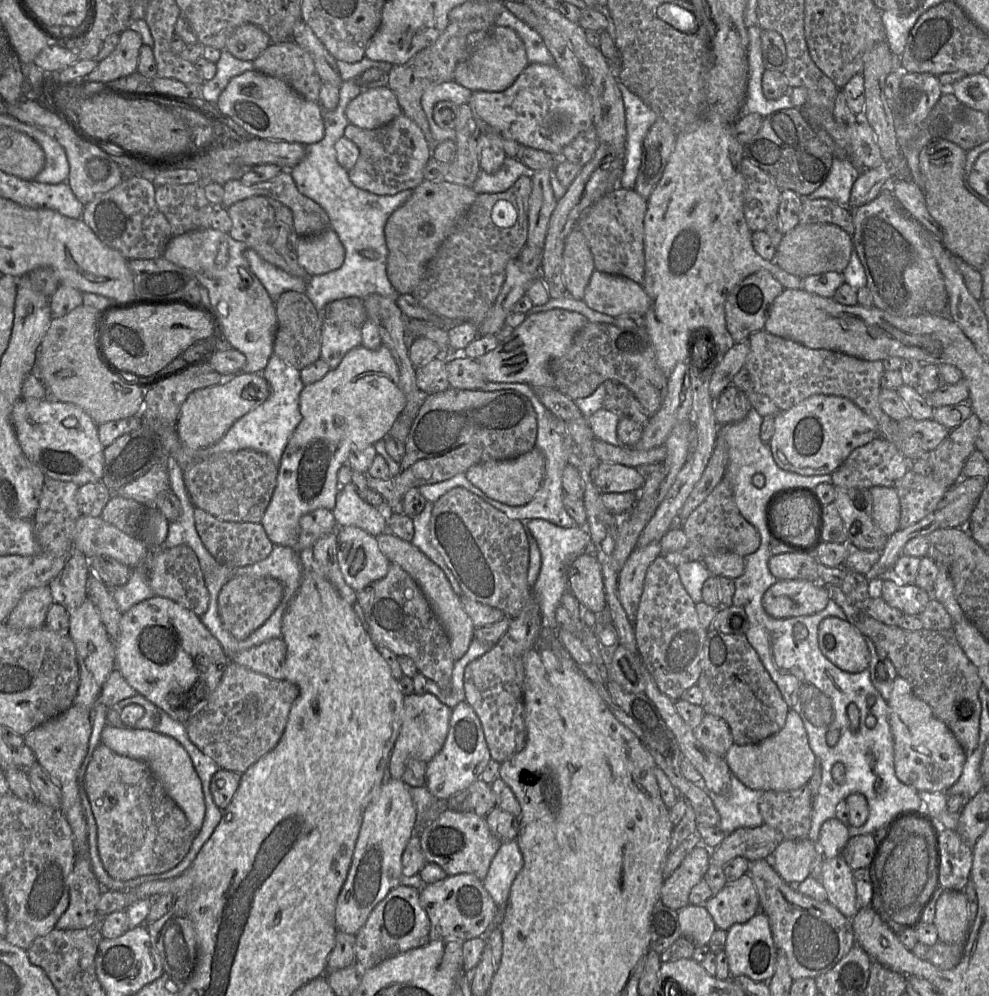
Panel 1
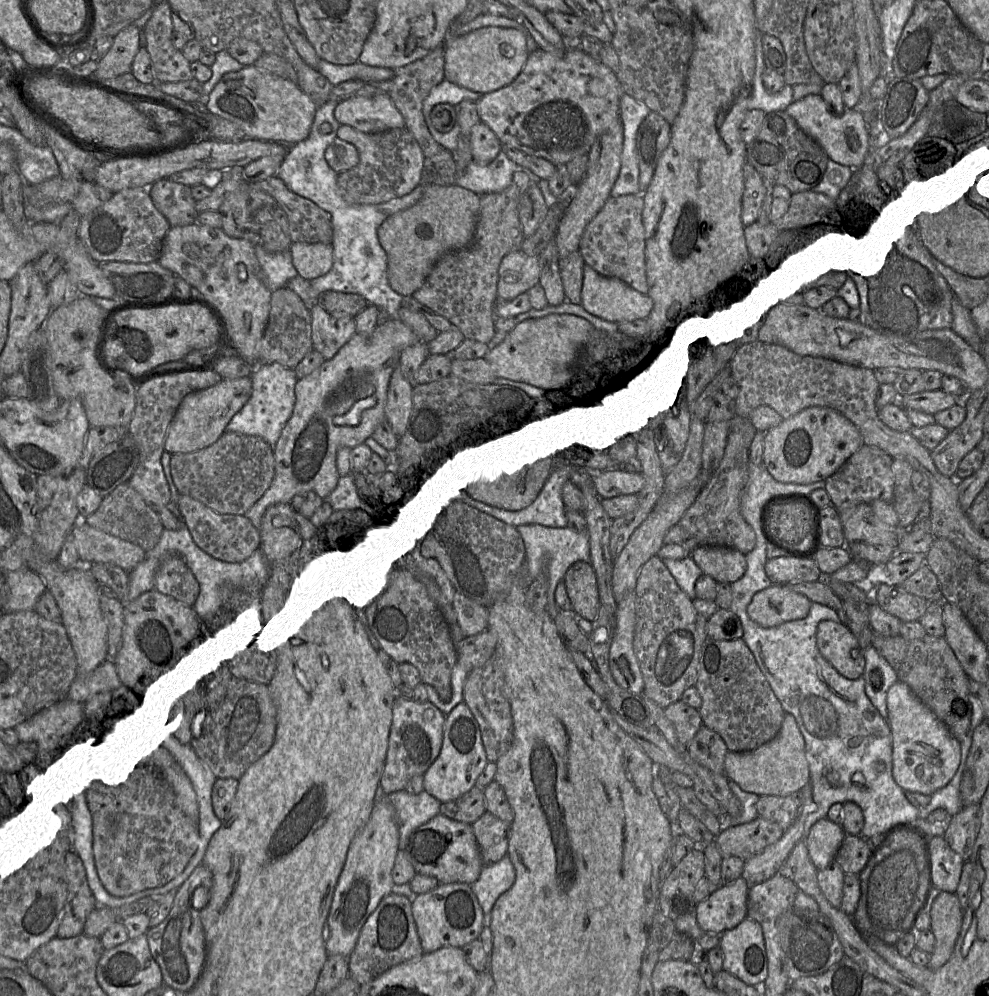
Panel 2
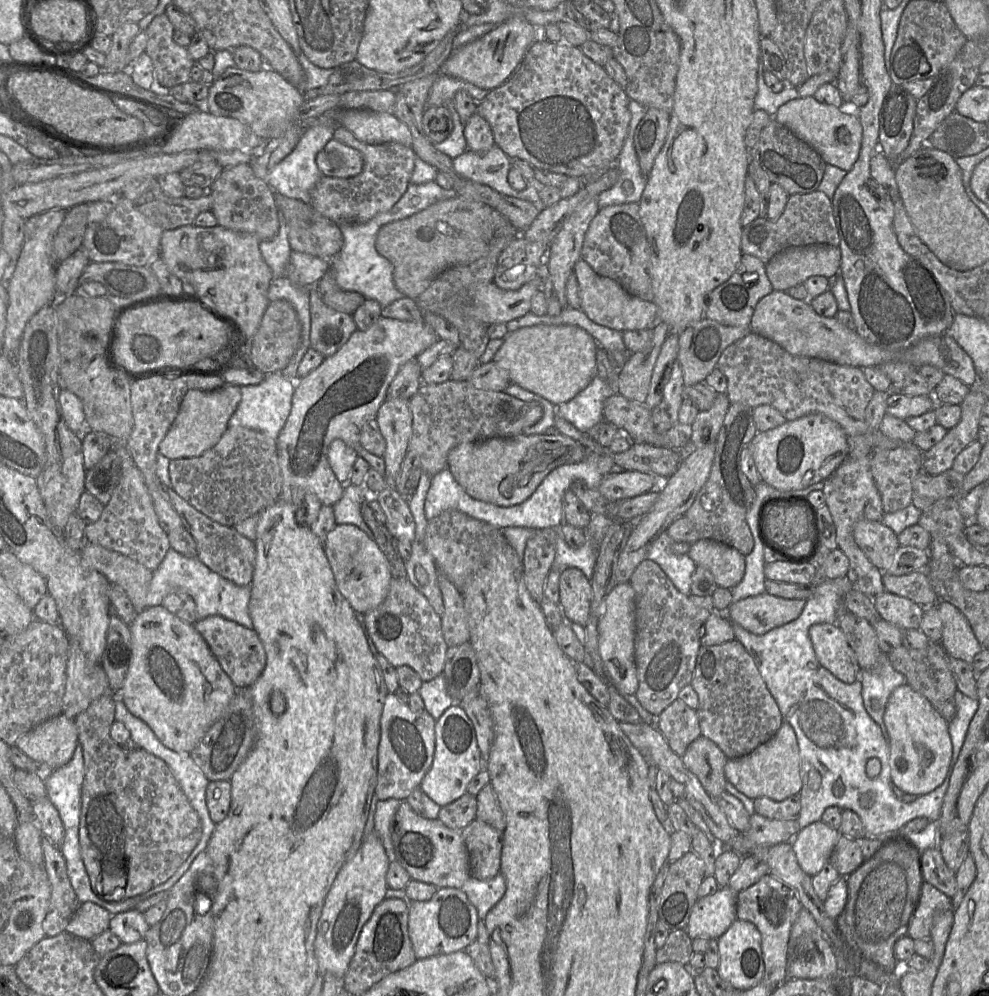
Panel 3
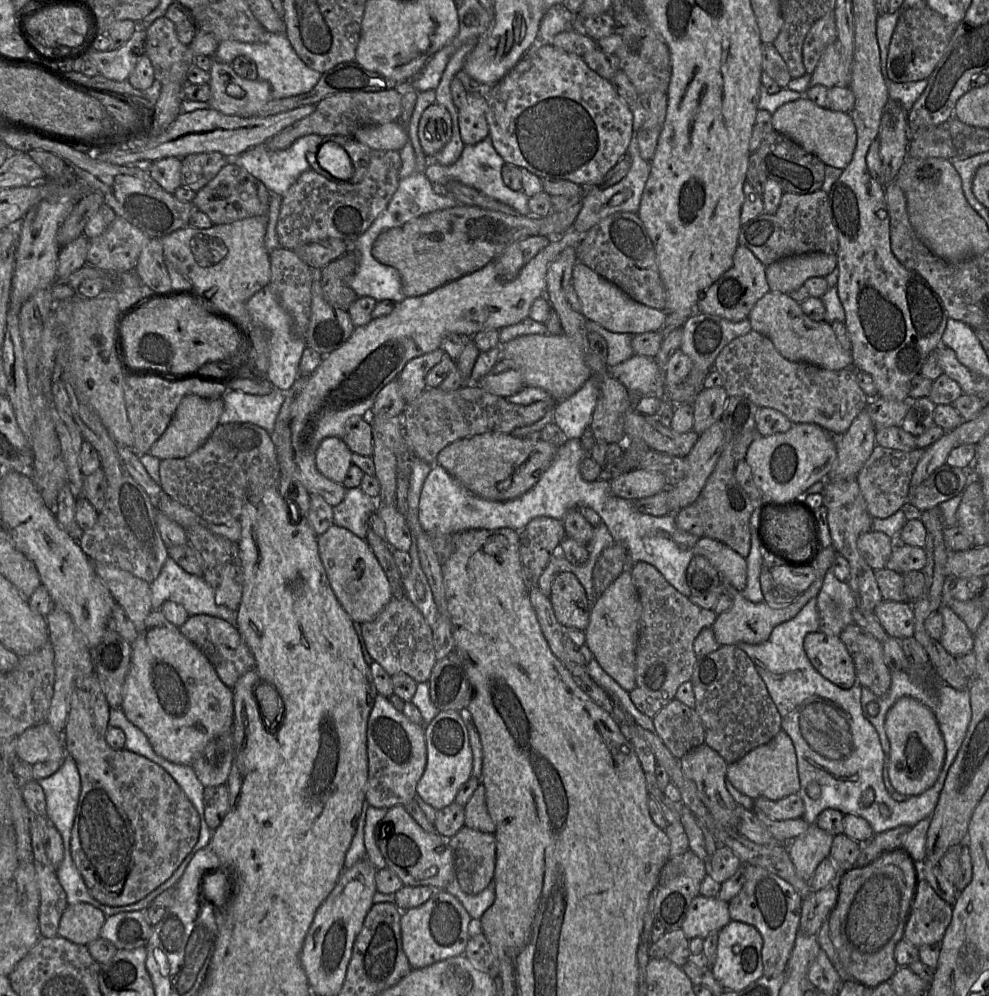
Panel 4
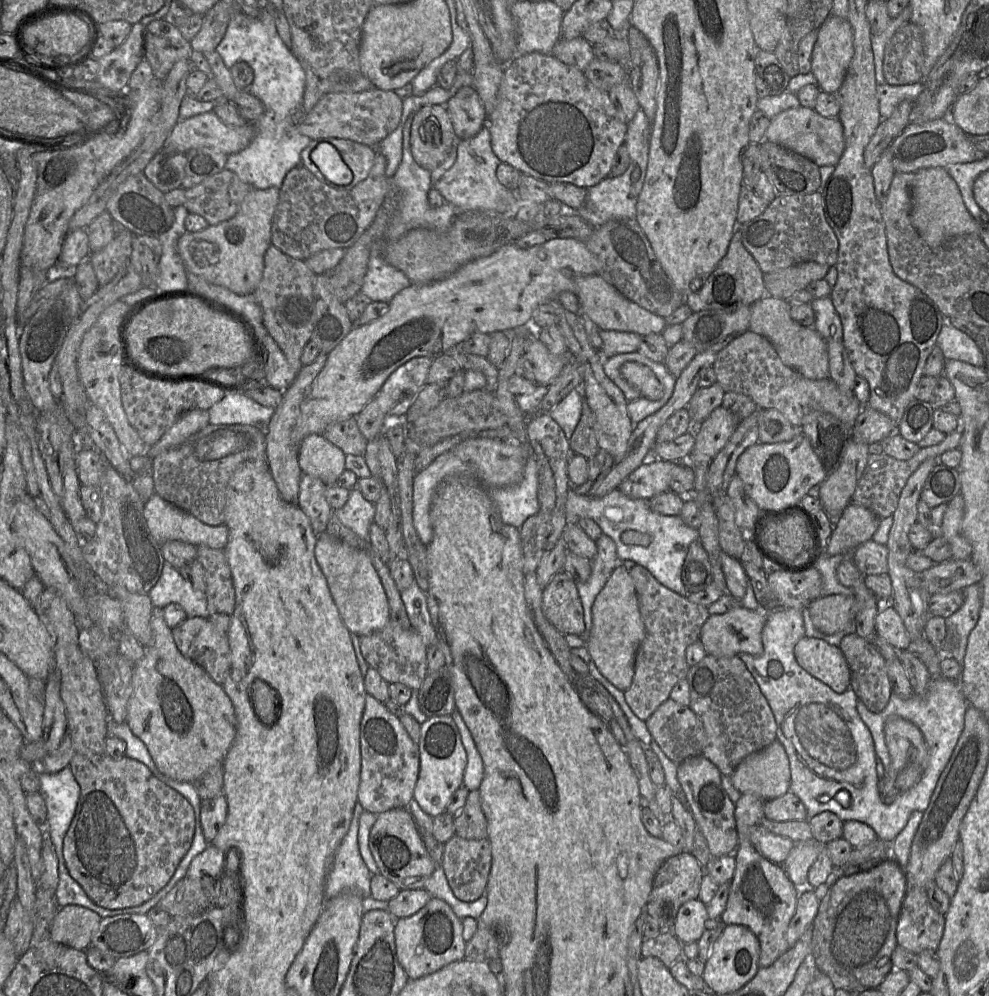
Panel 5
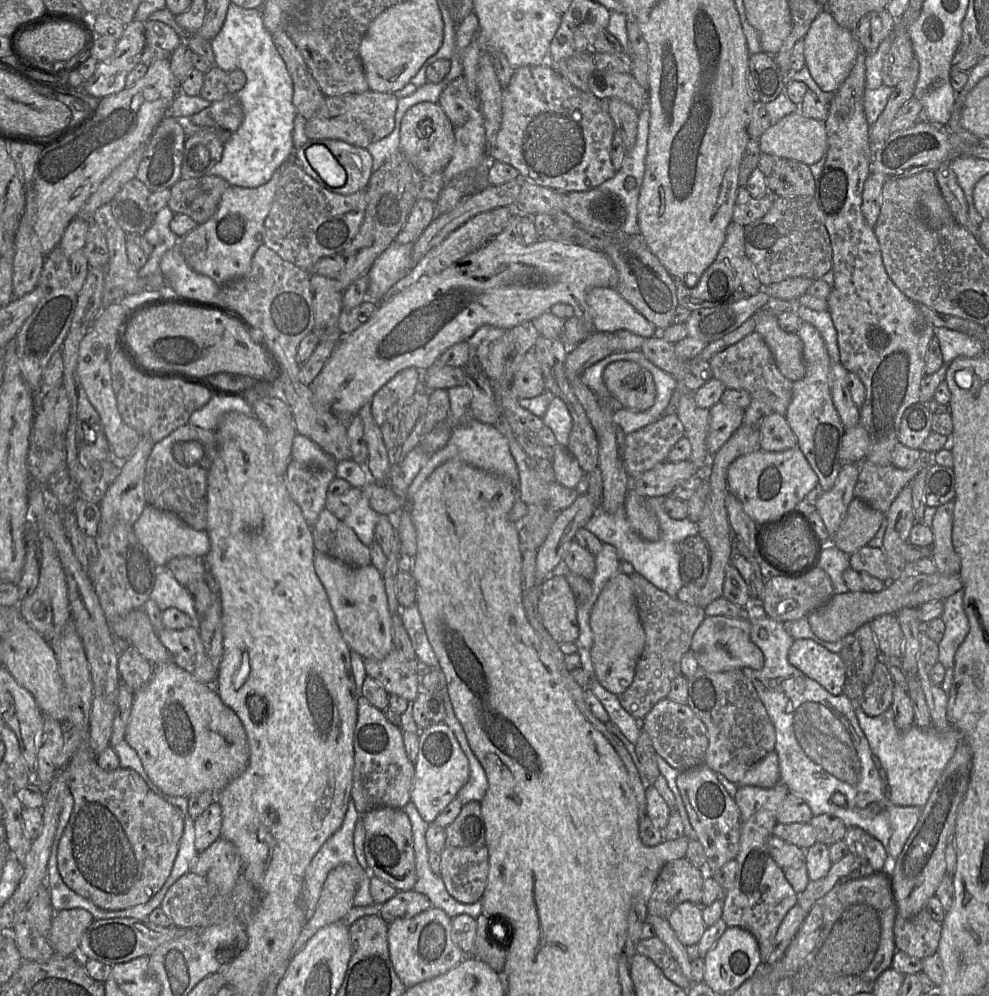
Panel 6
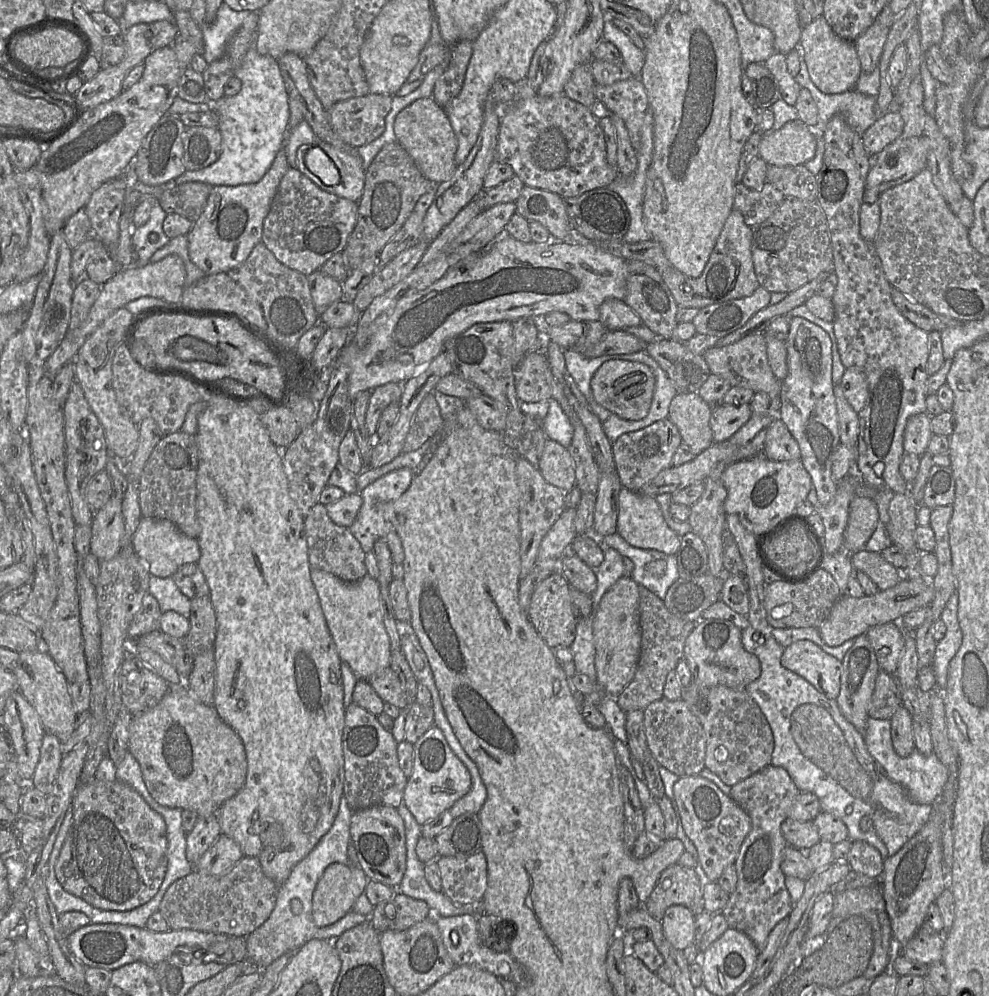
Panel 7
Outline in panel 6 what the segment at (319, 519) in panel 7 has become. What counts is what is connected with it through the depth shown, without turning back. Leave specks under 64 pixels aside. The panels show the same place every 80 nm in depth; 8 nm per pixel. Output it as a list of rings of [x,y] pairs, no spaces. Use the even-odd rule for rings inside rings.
[[[326,507],[321,511],[316,522],[312,525],[312,534],[314,547],[317,552],[321,552],[354,567],[362,567],[371,563],[369,546],[366,546],[351,527],[345,524],[343,520],[337,518]]]

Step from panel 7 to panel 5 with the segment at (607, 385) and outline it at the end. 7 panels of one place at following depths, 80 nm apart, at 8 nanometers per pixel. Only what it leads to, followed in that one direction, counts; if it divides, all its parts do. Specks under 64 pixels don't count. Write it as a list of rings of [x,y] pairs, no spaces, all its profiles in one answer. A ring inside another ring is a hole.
[[[625,362],[620,367],[620,373],[631,386],[641,393],[642,397],[649,400],[662,398],[662,386],[649,367],[637,362]]]

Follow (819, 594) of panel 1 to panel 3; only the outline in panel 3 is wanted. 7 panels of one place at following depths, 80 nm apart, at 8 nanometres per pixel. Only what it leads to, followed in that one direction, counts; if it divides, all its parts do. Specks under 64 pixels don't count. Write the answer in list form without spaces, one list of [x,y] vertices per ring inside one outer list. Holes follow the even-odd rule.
[[[764,592],[732,603],[724,614],[733,624],[763,635],[797,619],[806,602],[807,599],[786,599]]]

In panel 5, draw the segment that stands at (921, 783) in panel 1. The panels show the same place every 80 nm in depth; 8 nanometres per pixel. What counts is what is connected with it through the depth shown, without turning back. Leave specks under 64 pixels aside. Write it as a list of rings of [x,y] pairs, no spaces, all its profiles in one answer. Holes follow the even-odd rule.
[[[890,716],[885,723],[885,741],[890,754],[890,766],[883,782],[879,780],[879,792],[884,796],[895,797],[899,791],[905,791],[913,787],[921,778],[928,764],[928,750],[920,729],[910,722],[898,716]]]

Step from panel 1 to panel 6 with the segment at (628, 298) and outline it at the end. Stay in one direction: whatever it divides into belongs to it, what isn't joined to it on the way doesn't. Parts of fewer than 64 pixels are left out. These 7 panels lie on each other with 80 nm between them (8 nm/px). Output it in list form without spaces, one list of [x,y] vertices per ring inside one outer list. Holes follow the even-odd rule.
[[[592,288],[586,294],[586,302],[597,332],[627,330],[649,338],[657,331],[615,288]]]

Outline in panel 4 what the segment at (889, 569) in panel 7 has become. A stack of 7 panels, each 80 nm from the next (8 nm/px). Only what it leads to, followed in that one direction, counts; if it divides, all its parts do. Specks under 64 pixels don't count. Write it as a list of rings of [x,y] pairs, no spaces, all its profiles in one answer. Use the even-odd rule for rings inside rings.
[[[872,528],[862,533],[857,540],[860,554],[874,571],[887,567],[895,544],[895,538]]]

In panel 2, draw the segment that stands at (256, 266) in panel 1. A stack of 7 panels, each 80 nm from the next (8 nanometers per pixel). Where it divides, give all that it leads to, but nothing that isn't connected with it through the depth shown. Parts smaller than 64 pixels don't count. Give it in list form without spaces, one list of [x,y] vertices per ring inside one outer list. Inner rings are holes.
[[[255,246],[261,277],[266,286],[273,292],[286,288],[287,283],[298,276],[293,266],[290,250],[282,252],[268,252],[261,246]]]

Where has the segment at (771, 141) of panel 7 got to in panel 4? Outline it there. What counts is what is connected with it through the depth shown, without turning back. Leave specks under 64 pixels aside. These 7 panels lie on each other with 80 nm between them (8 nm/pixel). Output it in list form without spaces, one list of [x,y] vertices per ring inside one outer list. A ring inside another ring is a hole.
[[[807,97],[785,103],[772,115],[773,130],[779,132],[817,156],[824,164],[844,169],[856,146],[856,127],[848,112],[819,107]]]

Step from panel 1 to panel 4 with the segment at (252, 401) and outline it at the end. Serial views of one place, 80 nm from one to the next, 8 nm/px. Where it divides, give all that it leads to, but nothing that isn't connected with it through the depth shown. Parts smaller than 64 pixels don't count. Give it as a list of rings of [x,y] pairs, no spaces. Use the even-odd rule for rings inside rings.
[[[187,395],[179,403],[168,427],[151,446],[149,454],[159,459],[184,458],[197,450],[219,425],[224,403],[222,398],[205,399]]]

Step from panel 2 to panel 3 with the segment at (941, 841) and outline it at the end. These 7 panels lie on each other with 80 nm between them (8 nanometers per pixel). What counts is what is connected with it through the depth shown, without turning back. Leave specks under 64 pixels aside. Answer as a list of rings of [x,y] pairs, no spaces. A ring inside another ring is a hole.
[[[939,847],[921,852],[920,860],[923,880],[952,899],[956,892],[956,873],[946,865]]]

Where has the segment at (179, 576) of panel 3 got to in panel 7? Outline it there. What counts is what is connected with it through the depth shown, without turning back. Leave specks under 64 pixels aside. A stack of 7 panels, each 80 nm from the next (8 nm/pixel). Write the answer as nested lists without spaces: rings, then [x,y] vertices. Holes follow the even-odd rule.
[[[151,576],[148,592],[157,600],[162,613],[173,610],[189,618],[192,600],[180,591],[172,576]]]

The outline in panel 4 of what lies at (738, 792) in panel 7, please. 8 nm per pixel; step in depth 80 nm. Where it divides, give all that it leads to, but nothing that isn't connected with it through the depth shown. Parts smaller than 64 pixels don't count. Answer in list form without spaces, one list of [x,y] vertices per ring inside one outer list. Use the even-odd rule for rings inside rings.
[[[744,864],[743,866],[745,882],[739,893],[729,901],[730,919],[752,925],[759,931],[763,940],[761,950],[763,975],[766,977],[775,977],[784,973],[795,938],[799,933],[802,897],[781,877],[759,866]]]

